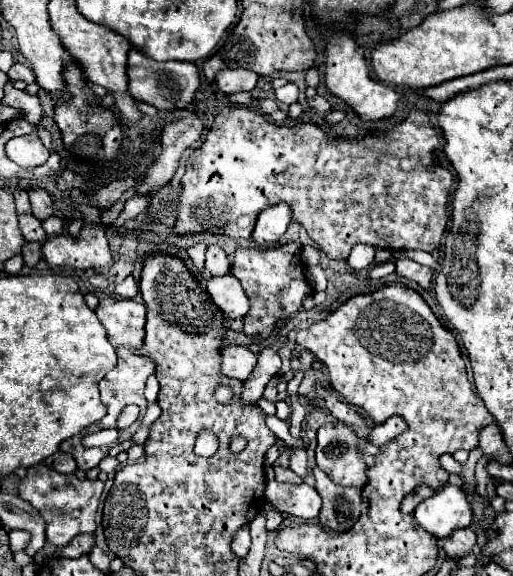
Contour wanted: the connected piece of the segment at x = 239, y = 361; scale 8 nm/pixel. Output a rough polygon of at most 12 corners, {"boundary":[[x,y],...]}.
{"boundary":[[247,347],[221,351],[221,373],[245,381],[257,357]]}

